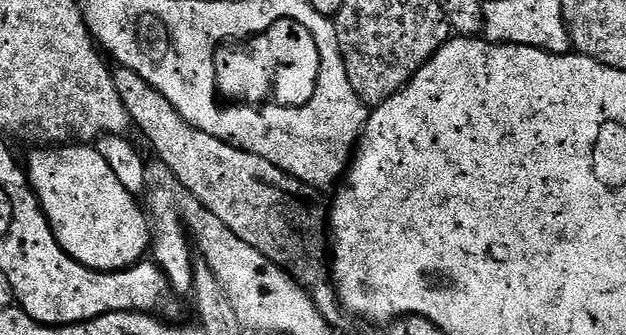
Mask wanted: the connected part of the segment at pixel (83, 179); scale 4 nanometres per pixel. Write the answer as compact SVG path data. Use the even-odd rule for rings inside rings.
M60 144L55 148L36 148L33 150L36 151L29 156L28 162L26 161L28 182L31 184L34 193L36 193L36 199L40 202L40 206L44 209L44 215L48 217L48 227L52 229L52 235L56 237L60 247L75 262L81 262L83 266L88 266L91 270L111 272L114 270L127 270L128 267L135 266L149 253L152 244L152 227L149 225L149 215L146 213L145 207L138 201L137 195L126 192L126 188L122 188L118 176L114 176L114 172L110 172L110 164L106 164L106 160L102 160L102 156L96 149L88 144Z

